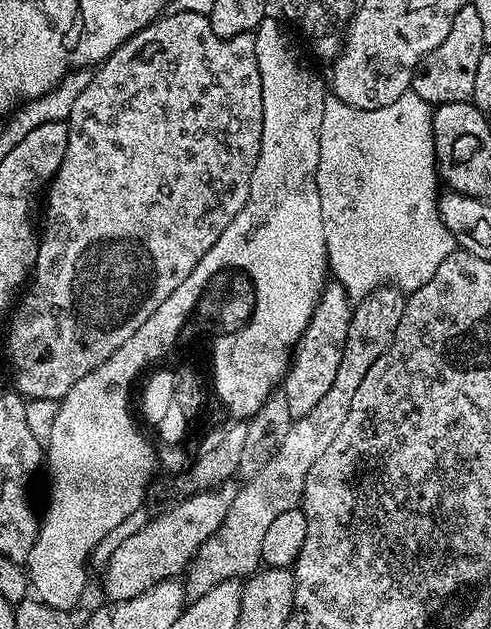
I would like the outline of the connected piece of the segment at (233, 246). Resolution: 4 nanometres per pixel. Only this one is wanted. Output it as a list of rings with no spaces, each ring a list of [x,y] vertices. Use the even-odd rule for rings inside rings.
[[[265,16],[260,21],[260,27],[254,31],[256,63],[262,76],[262,140],[258,164],[254,168],[250,192],[242,212],[238,212],[226,232],[218,236],[214,248],[210,248],[210,252],[206,252],[206,256],[198,260],[194,272],[190,272],[190,276],[186,276],[186,280],[182,280],[182,284],[178,284],[178,288],[174,288],[174,292],[166,300],[155,303],[153,310],[156,311],[144,323],[141,321],[137,325],[134,336],[130,336],[130,340],[126,340],[126,344],[122,344],[122,348],[113,352],[105,362],[98,364],[98,368],[82,376],[82,380],[78,380],[78,384],[74,384],[74,388],[70,388],[70,392],[59,399],[58,416],[54,416],[54,428],[46,444],[48,507],[42,510],[40,532],[34,540],[34,548],[30,548],[26,563],[35,597],[59,610],[75,611],[75,606],[84,594],[84,581],[88,578],[84,571],[84,561],[89,561],[97,544],[114,528],[118,528],[122,520],[141,509],[140,501],[144,498],[144,492],[146,496],[153,474],[146,469],[150,464],[148,446],[143,446],[140,438],[132,434],[132,426],[128,426],[128,414],[124,414],[124,390],[128,390],[128,378],[136,374],[140,362],[148,362],[152,354],[160,354],[160,350],[164,350],[164,346],[172,342],[172,334],[176,334],[178,328],[187,323],[184,318],[184,314],[188,314],[186,302],[204,280],[208,266],[216,270],[224,260],[234,256],[240,266],[252,270],[252,278],[256,278],[256,286],[260,286],[260,307],[256,310],[256,322],[252,322],[252,326],[248,326],[244,334],[234,339],[236,386],[234,382],[234,389],[228,385],[224,390],[225,400],[245,420],[256,414],[260,405],[271,398],[281,385],[290,365],[290,351],[310,324],[316,302],[329,277],[326,228],[322,224],[322,200],[318,200],[316,183],[326,86],[316,79],[314,71],[307,70],[296,59],[296,54],[288,43],[288,34],[280,27],[281,19],[276,18]]]

